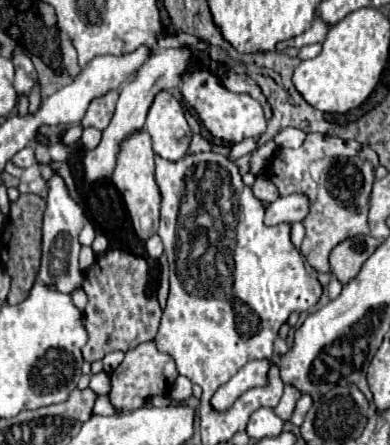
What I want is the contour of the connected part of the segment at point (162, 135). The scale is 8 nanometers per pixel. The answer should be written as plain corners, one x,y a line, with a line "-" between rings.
160,91
154,97
144,127
152,137
154,153
168,161
178,161
186,155
192,131
186,123
182,105
170,91

